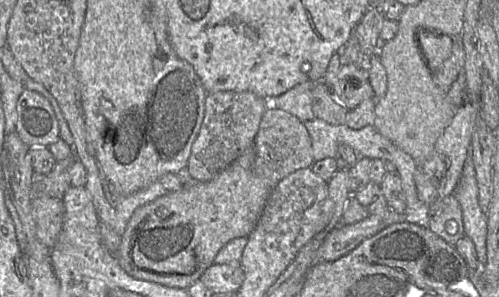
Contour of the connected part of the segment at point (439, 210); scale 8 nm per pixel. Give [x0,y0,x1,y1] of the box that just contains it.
[428,193,465,246]

